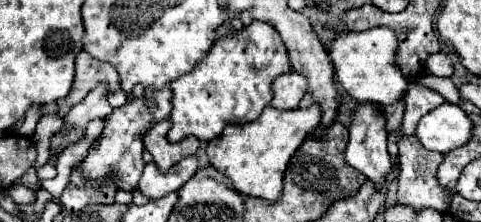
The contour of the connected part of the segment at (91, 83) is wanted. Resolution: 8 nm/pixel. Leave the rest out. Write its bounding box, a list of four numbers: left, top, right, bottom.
[58,51,120,115]

